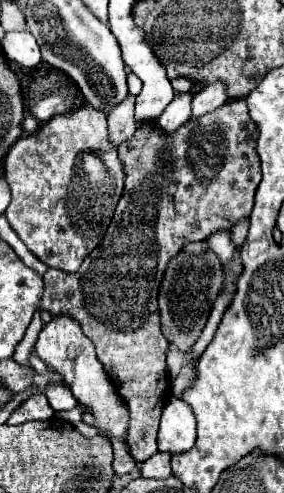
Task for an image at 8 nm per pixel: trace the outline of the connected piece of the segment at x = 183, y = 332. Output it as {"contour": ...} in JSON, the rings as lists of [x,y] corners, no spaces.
{"contour":[[[206,241],[186,243],[180,253],[168,263],[164,279],[160,283],[158,307],[160,307],[160,327],[162,335],[174,343],[180,351],[190,351],[190,347],[200,337],[212,305],[222,289],[222,263],[216,253],[208,249]]]}

